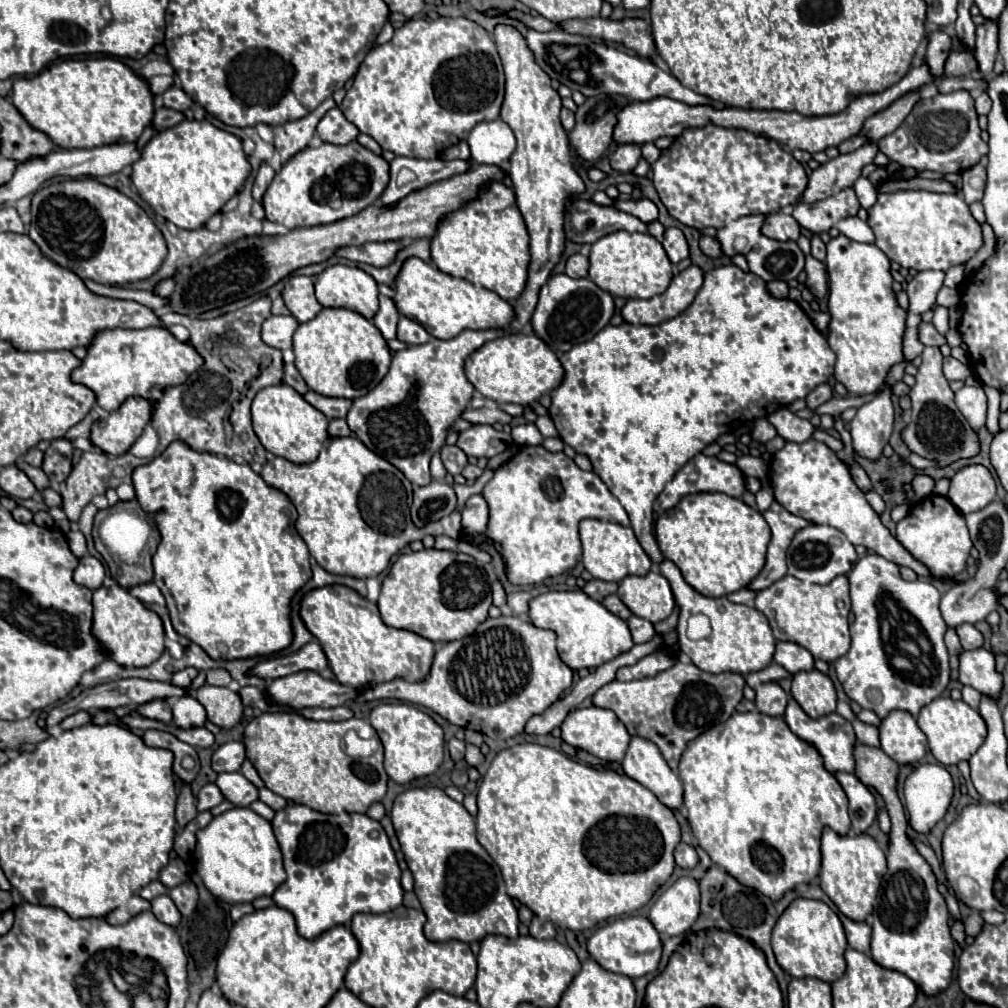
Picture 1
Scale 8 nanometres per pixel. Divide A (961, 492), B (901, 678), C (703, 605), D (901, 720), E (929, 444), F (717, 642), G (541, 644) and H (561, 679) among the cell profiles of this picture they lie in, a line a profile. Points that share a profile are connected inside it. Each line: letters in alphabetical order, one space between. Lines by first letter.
A
B
C F
D
E
G H

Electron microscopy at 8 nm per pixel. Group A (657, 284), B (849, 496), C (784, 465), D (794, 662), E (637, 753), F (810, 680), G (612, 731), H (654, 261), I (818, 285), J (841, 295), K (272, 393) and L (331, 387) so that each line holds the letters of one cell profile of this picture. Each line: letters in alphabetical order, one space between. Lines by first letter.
A H
B C
D
E
F
G
I
J
K
L

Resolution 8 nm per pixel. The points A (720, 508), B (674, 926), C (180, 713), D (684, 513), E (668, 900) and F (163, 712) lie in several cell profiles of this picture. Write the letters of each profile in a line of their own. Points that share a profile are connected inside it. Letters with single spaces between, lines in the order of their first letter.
A D
B E
C
F

